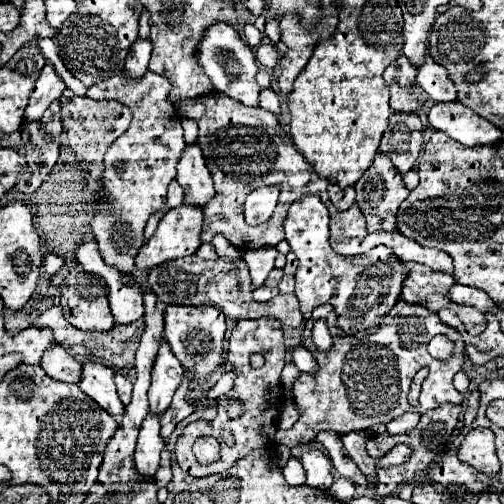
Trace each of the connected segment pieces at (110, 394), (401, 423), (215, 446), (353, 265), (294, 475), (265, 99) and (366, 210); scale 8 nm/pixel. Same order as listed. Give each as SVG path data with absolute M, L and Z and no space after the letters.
M85 364L83 380L79 382L79 388L111 416L119 416L125 412L125 406L117 396L113 376L115 372L105 364Z
M405 412L387 424L387 432L389 434L403 434L403 432L409 432L411 428L415 428L417 422L419 422L417 412Z
M213 437L199 438L192 450L198 461L205 465L220 458L220 443Z
M303 196L289 208L285 220L285 240L291 252L297 256L299 266L295 272L295 296L301 304L301 314L305 320L321 304L331 304L337 314L337 326L345 336L353 336L361 330L379 326L383 316L399 300L399 288L407 276L405 264L385 246L377 246L367 254L359 256L339 256L329 246L328 210L317 196Z
M289 458L289 462L287 462L287 466L283 468L283 476L285 476L285 480L287 480L287 484L291 484L291 486L301 486L301 484L305 484L305 470L303 470L303 466L299 464L299 460L297 458Z
M261 90L261 96L259 96L259 104L263 110L275 114L277 118L281 116L281 108L279 108L279 96L271 90Z
M377 154L373 166L361 176L361 180L355 184L357 190L357 198L355 204L357 208L363 212L365 220L367 220L367 232L377 232L377 230L395 230L397 228L397 210L401 206L401 202L409 196L409 190L403 184L403 176L399 172L395 172L391 160L387 160L387 156Z

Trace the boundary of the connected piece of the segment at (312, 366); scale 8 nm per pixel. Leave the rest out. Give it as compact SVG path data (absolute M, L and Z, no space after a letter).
M295 346L295 348L289 352L289 356L293 358L295 366L297 366L301 372L305 372L305 374L315 374L315 372L319 370L317 360L313 358L313 354L311 354L307 348L303 348L303 346Z

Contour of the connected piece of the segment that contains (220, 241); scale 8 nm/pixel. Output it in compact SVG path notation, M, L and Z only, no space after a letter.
M217 234L217 236L211 240L211 246L215 248L217 256L227 256L227 258L239 258L239 256L241 256L241 252L239 252L225 236L221 236L221 234Z

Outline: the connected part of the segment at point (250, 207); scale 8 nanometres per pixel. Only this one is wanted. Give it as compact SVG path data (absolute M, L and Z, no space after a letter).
M263 186L253 190L245 200L245 222L265 222L271 218L279 198L279 186Z

